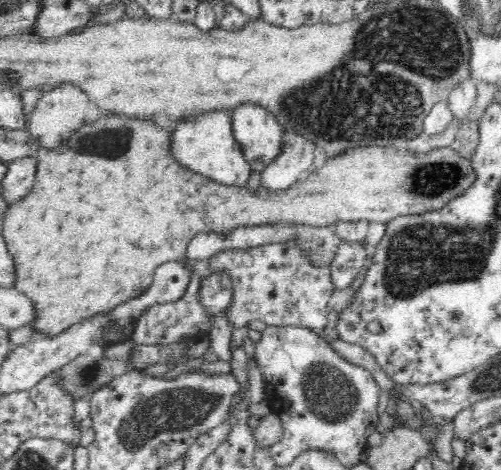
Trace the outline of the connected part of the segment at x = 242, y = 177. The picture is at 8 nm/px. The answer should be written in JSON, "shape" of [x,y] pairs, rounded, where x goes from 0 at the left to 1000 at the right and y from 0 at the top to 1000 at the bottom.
{"shape":[[[457,234],[397,240],[387,251],[347,264],[345,326],[361,349],[403,368],[407,374],[443,394],[493,398],[493,385],[501,381],[505,360],[497,343],[493,343],[489,328],[485,328],[485,311],[469,294],[467,249],[465,240]]]}

